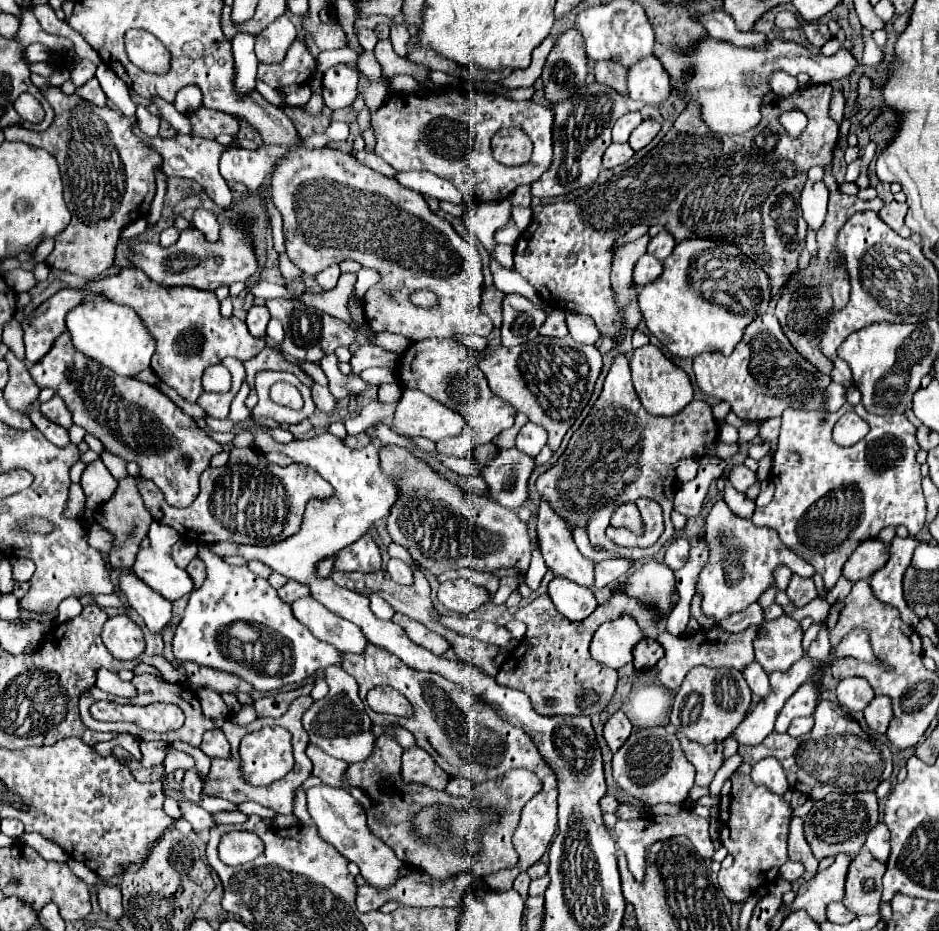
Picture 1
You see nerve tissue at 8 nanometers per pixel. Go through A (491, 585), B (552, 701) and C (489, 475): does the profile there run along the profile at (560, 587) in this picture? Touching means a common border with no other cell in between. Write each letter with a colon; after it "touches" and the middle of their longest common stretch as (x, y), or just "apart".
A: apart
B: touches (564, 616)
C: apart

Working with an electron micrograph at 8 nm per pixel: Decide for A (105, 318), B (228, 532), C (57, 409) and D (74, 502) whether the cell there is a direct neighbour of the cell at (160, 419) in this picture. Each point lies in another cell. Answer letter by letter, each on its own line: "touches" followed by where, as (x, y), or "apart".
A: touches (95, 360)
B: touches (164, 497)
C: touches (67, 407)
D: apart

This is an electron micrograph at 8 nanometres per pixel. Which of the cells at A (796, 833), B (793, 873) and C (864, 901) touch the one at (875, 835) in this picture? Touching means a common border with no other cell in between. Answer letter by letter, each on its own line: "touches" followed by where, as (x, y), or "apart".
A: apart
B: apart
C: touches (873, 855)

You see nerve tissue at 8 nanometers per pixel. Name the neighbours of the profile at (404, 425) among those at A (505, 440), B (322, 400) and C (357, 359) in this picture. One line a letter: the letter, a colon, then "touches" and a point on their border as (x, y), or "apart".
A: apart
B: apart
C: apart

